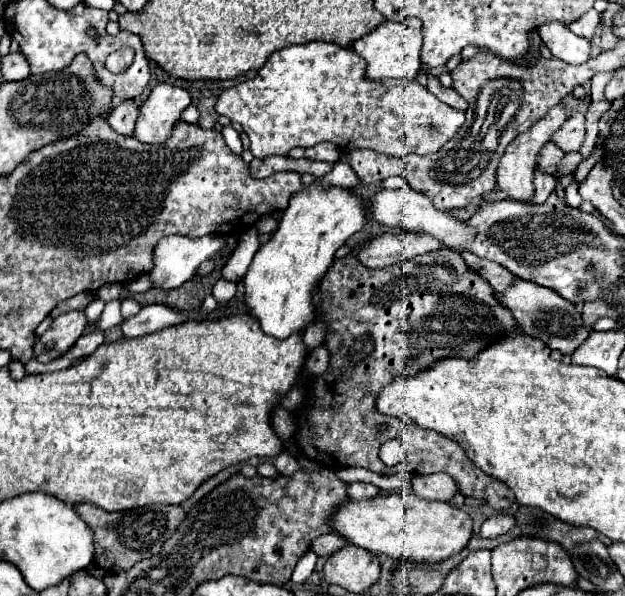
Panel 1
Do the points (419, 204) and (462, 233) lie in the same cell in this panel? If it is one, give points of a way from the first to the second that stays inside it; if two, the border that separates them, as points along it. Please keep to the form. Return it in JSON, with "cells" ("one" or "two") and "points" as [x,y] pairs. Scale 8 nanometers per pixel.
{"cells":"one","points":[[436,223]]}

